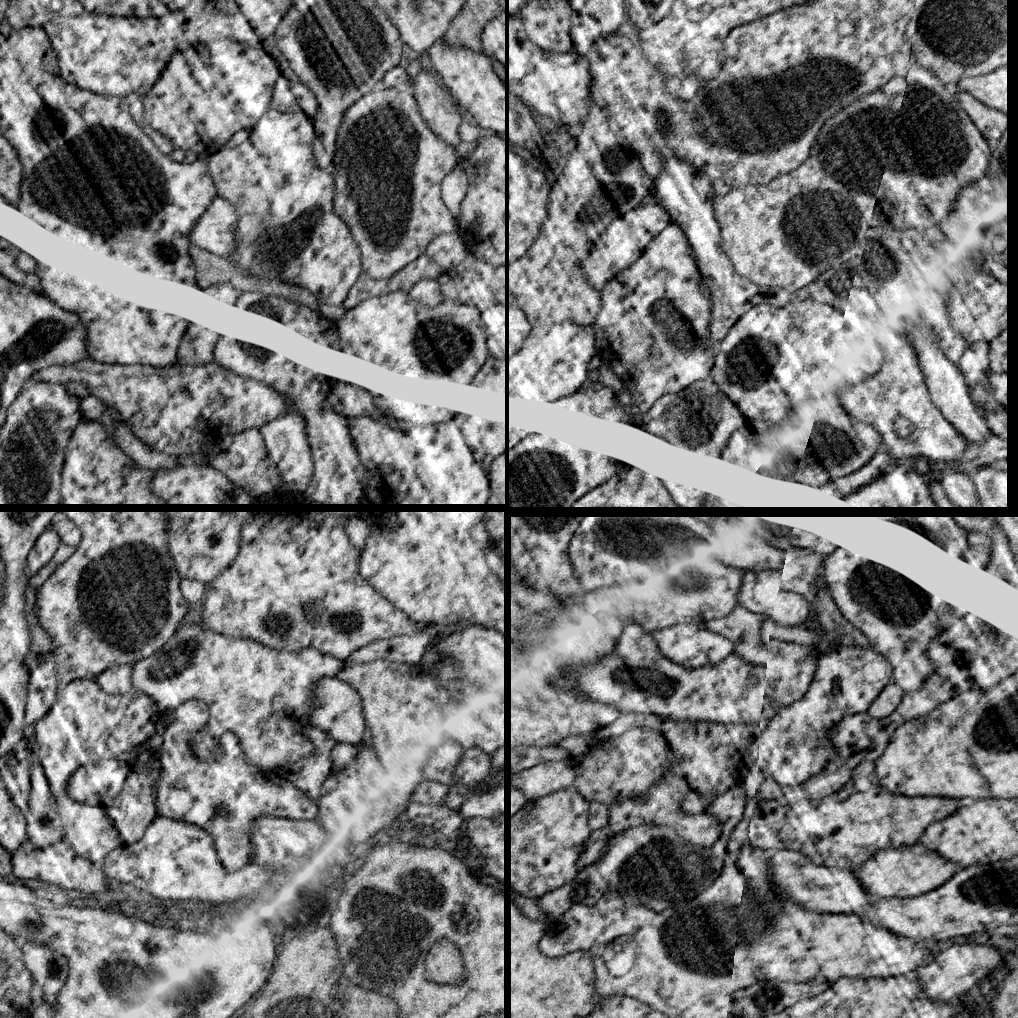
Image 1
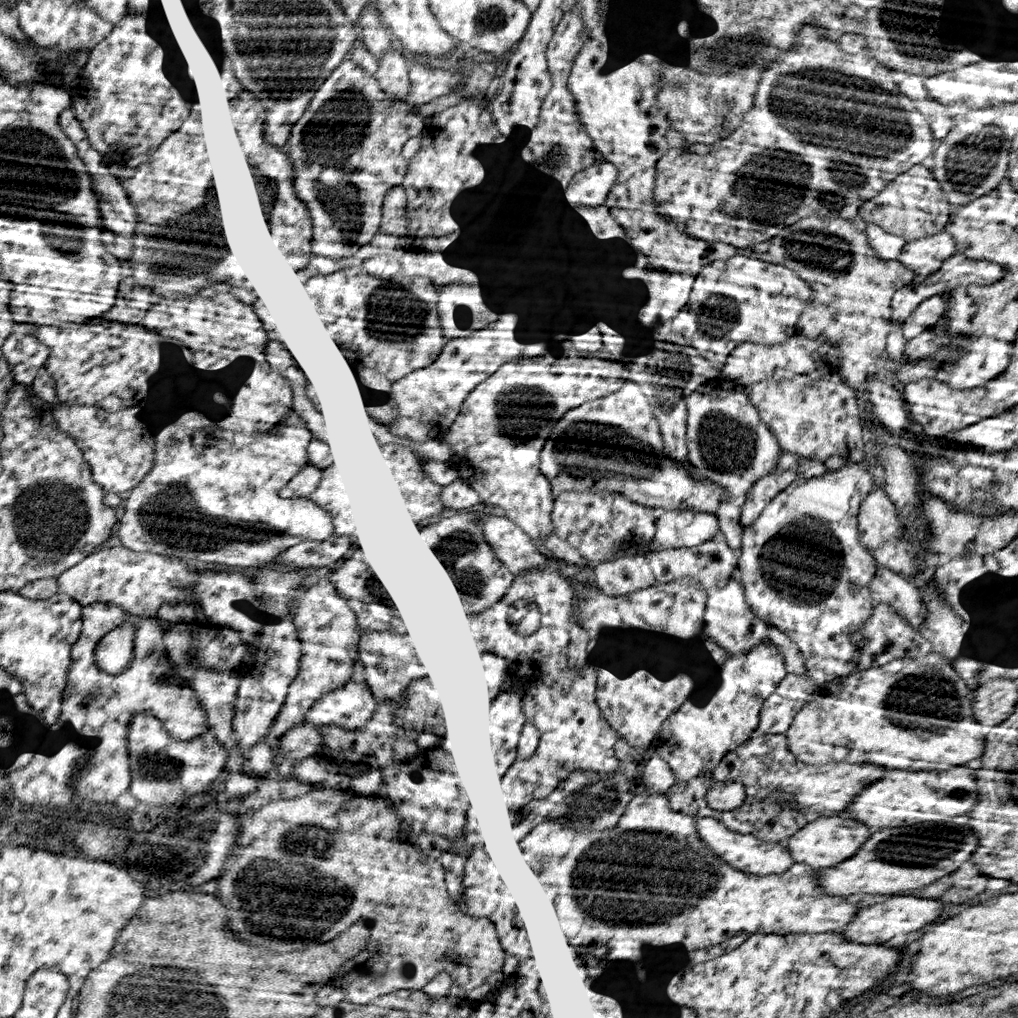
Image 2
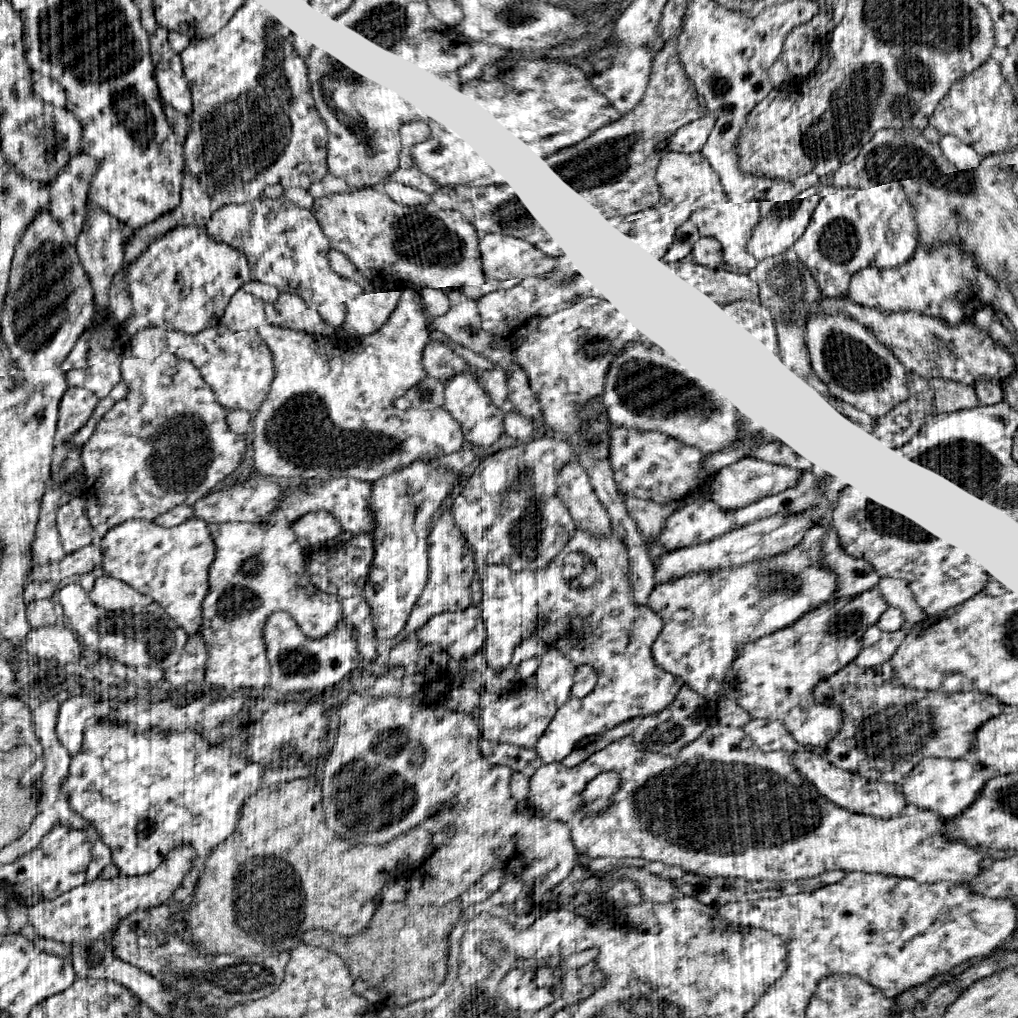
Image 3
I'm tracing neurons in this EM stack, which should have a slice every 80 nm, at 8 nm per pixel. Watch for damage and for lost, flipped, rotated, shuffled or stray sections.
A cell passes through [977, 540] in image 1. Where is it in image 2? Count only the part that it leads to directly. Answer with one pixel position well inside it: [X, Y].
[904, 596]

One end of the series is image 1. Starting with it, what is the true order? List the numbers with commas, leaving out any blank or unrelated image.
1, 2, 3

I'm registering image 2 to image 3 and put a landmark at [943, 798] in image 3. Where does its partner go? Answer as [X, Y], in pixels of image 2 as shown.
[838, 852]

